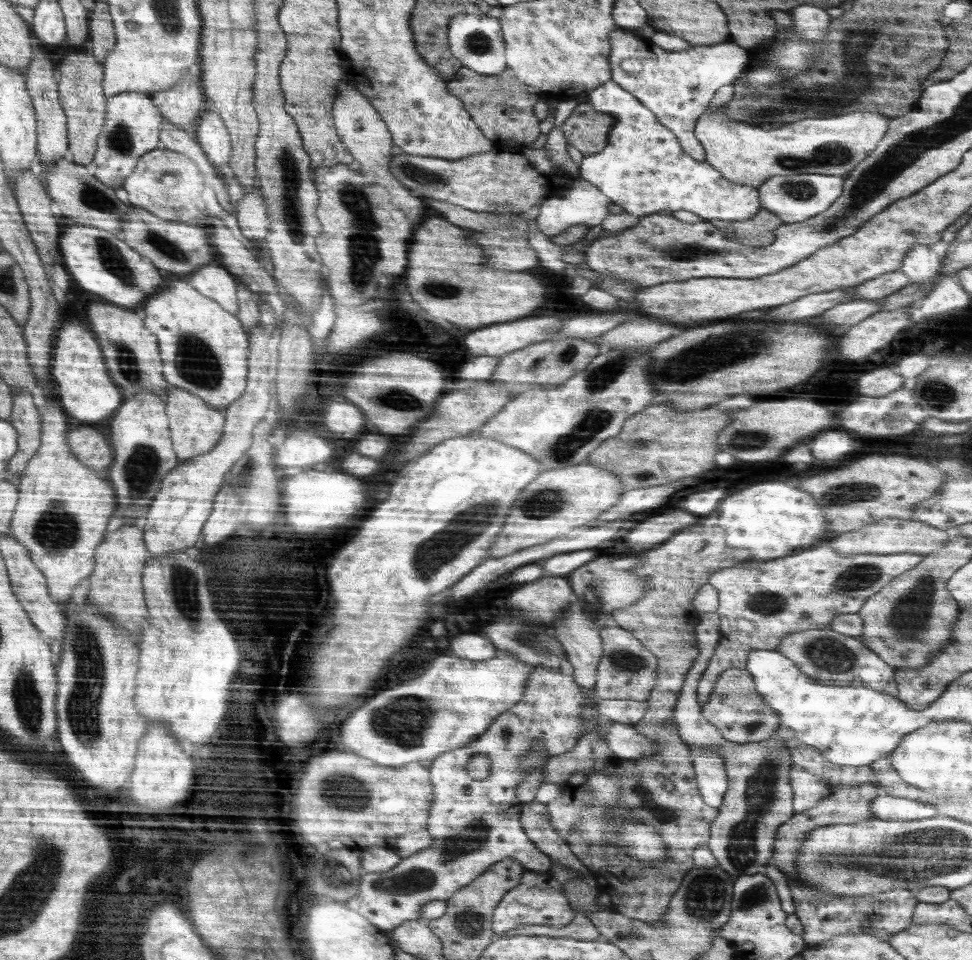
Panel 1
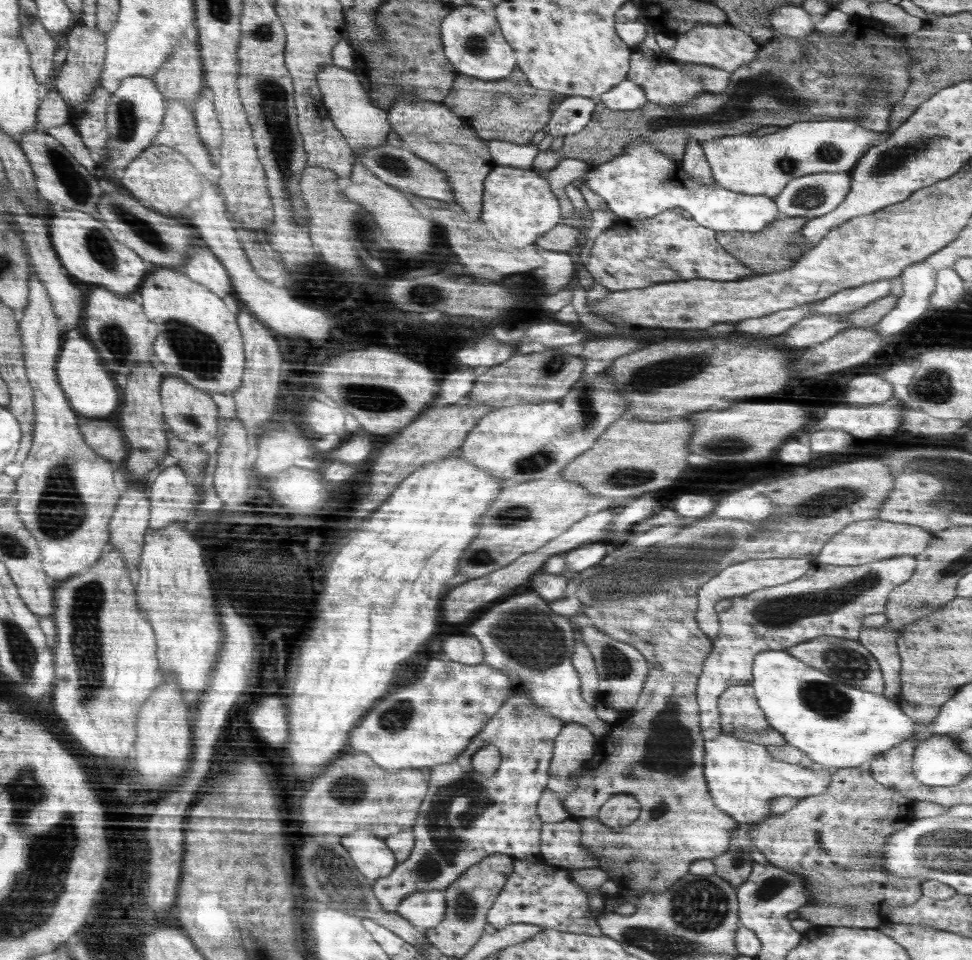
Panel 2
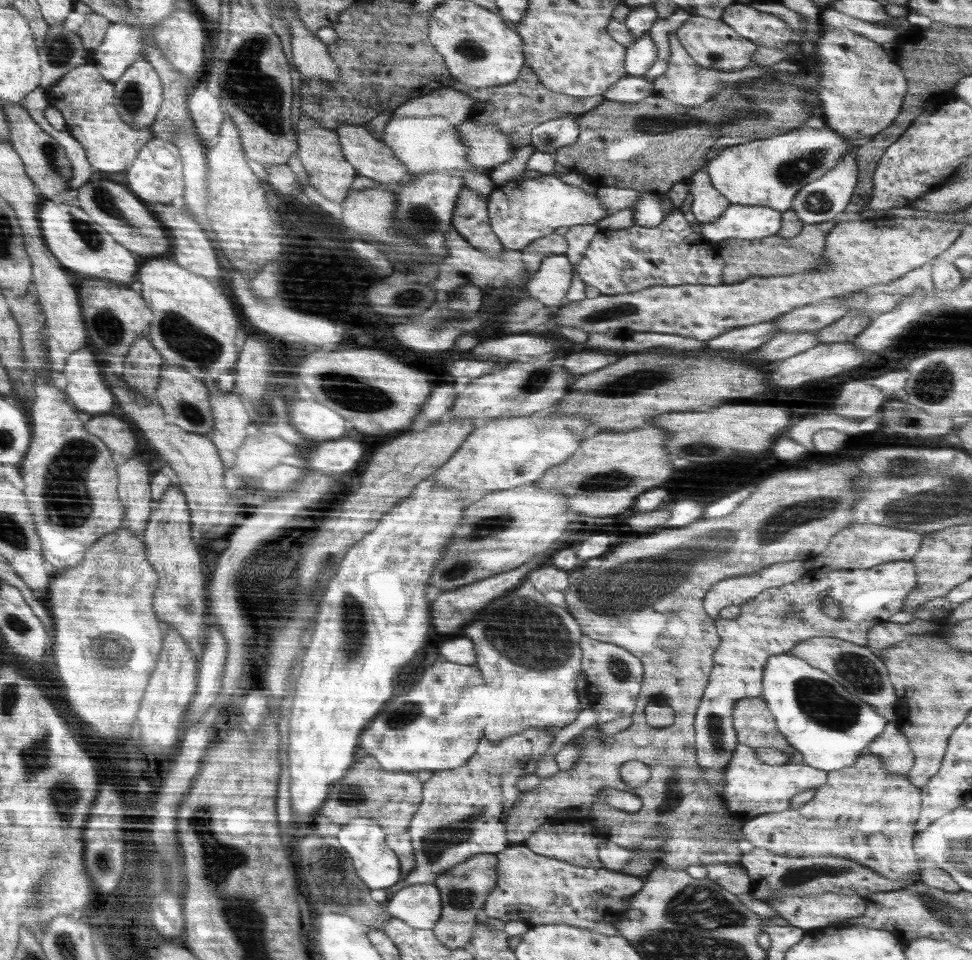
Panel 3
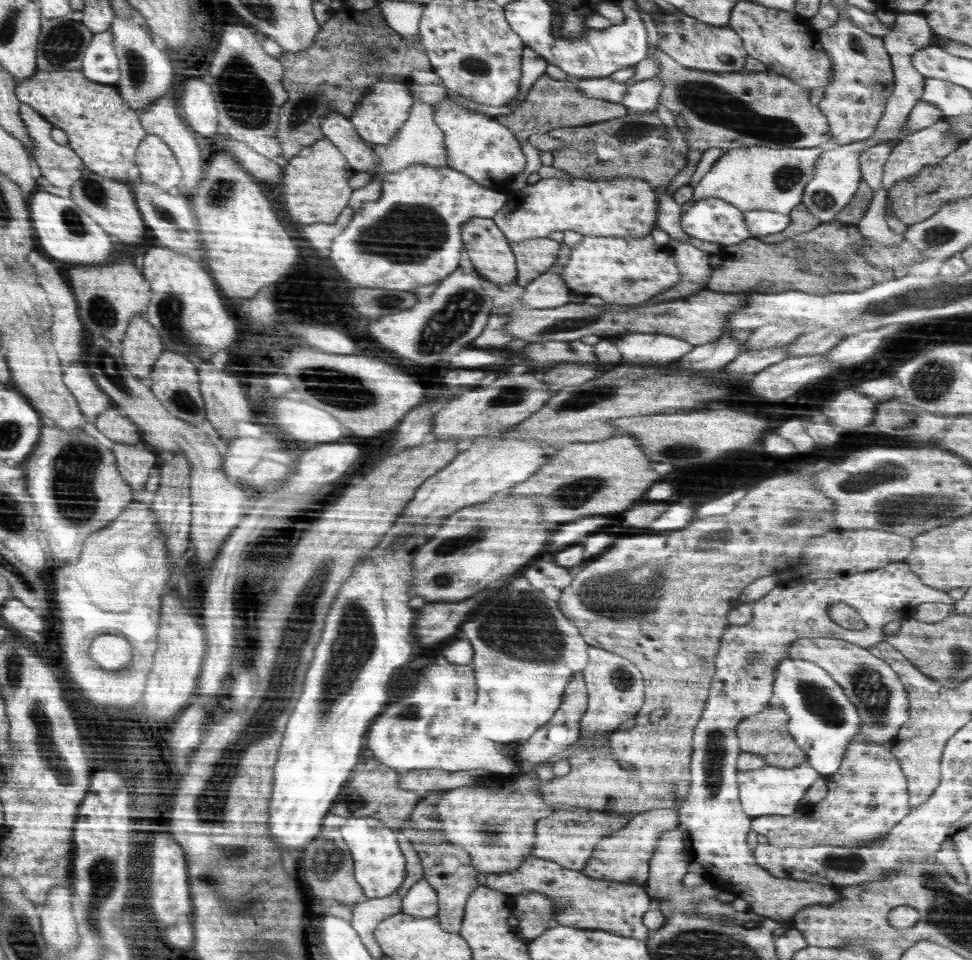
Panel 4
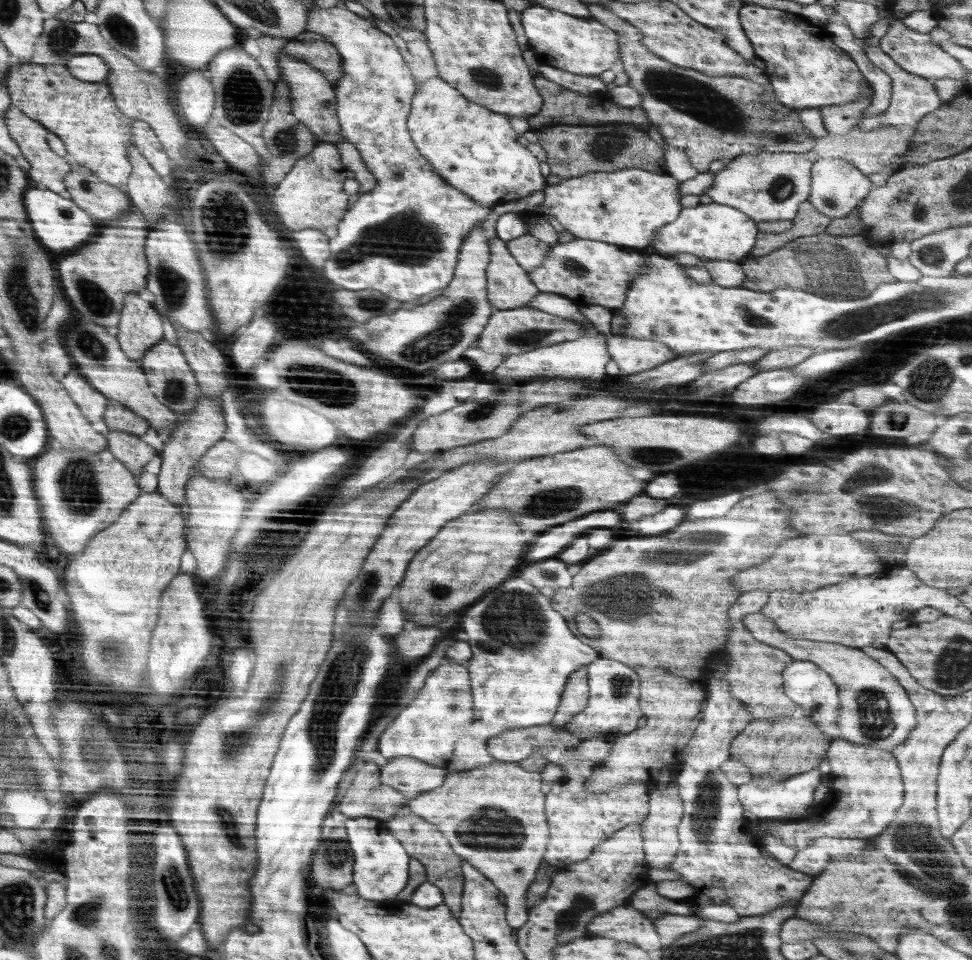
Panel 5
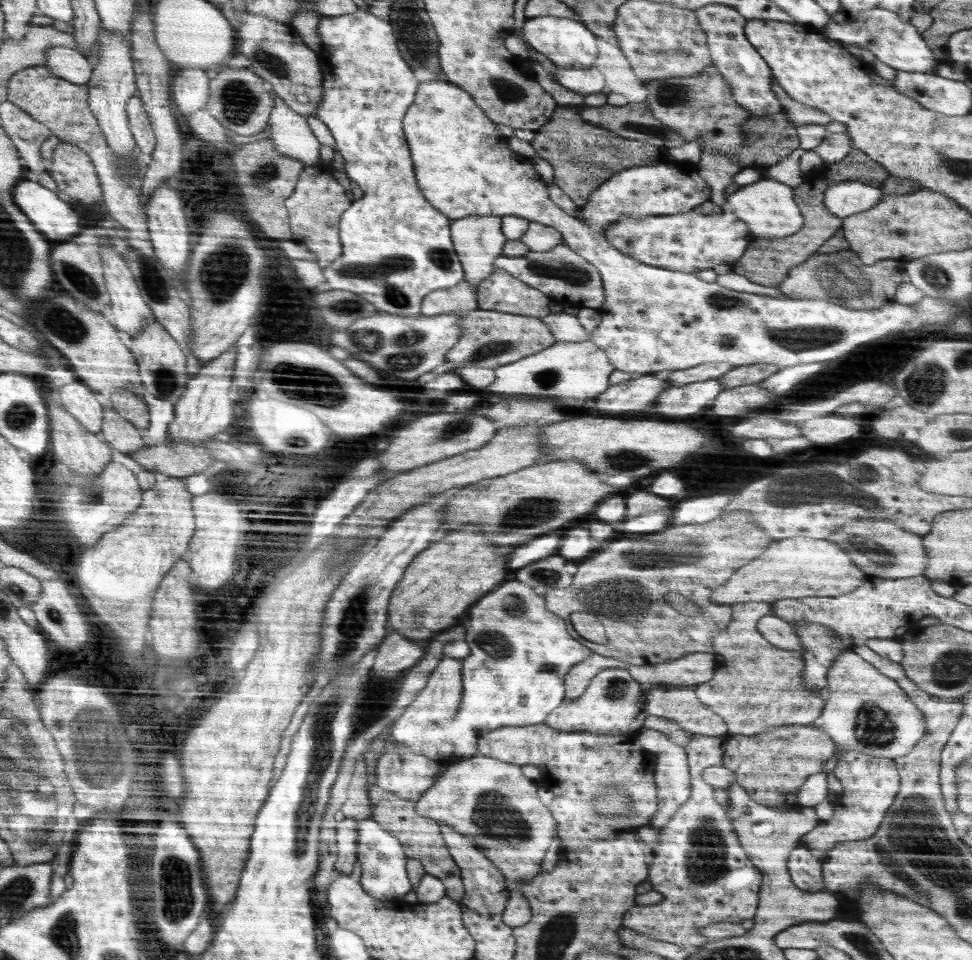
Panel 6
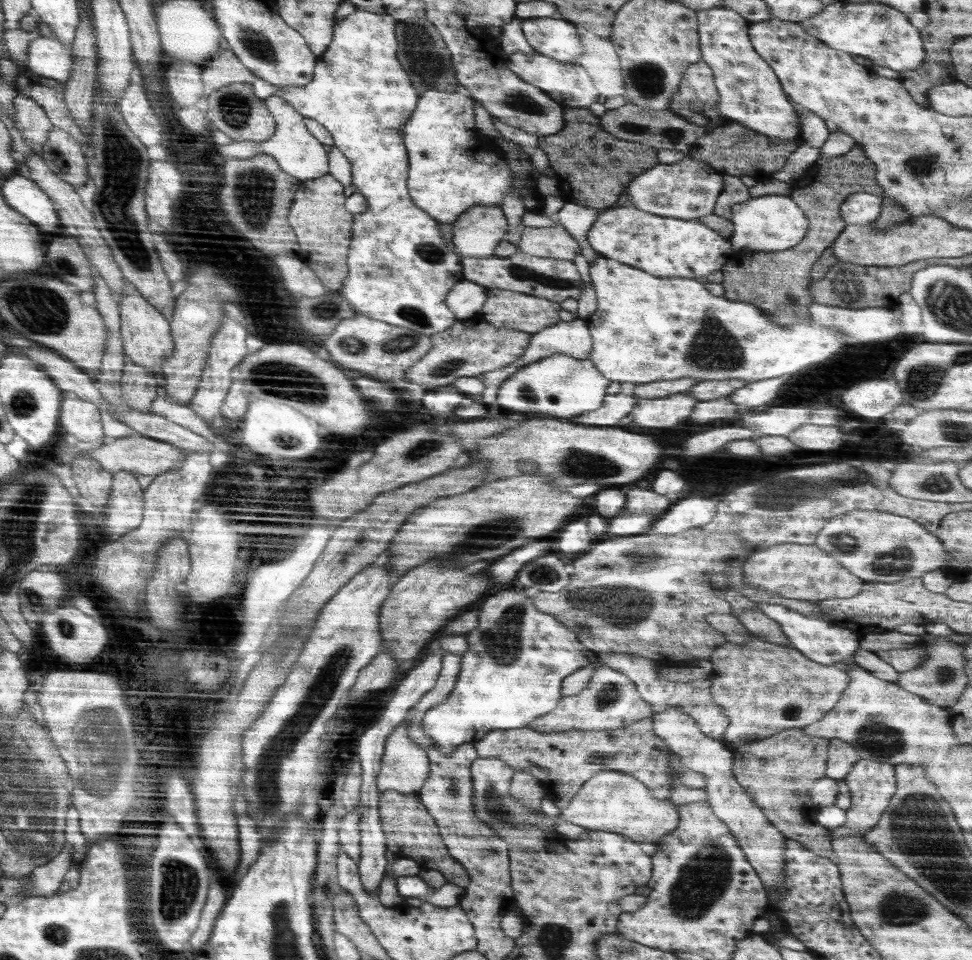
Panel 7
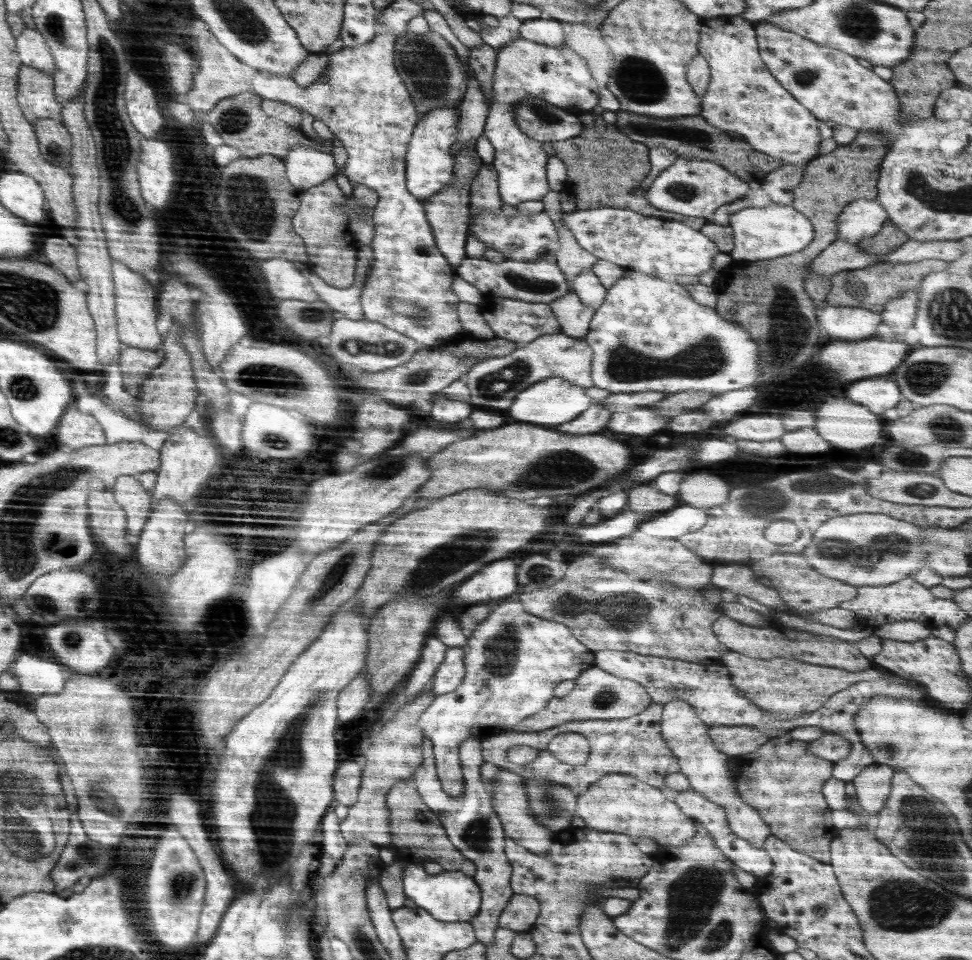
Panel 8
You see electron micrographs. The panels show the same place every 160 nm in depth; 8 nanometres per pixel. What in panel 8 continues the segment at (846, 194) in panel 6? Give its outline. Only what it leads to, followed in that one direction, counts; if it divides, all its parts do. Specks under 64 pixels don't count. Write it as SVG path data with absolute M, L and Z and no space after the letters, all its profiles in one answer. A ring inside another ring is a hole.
M861 198L850 202L836 219L838 239L857 243L874 236L888 219L886 209L875 199Z

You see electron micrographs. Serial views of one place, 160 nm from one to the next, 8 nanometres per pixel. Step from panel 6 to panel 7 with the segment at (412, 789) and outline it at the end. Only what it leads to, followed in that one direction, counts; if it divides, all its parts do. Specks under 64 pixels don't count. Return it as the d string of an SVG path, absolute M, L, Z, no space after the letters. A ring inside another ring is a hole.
M413 709L399 726L397 726L386 739L385 749L381 758L381 769L379 770L376 782L378 790L382 793L386 790L397 790L398 792L418 794L428 778L430 761L427 752L418 746L407 735L407 724L412 718Z

